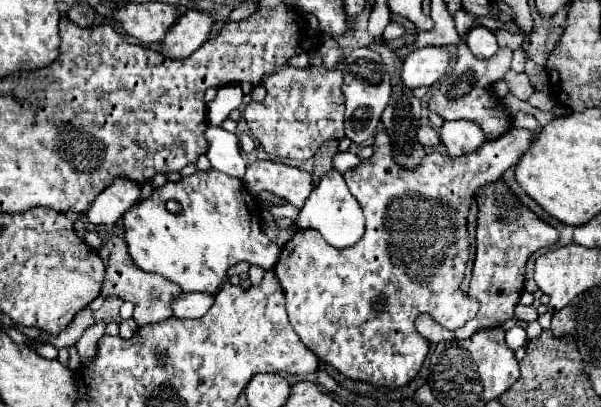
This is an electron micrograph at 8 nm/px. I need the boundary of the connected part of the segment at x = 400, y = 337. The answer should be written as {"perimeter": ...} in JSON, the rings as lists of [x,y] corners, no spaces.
{"perimeter":[[[509,128],[507,134],[501,136],[501,140],[491,140],[487,144],[483,144],[479,150],[475,150],[473,154],[467,154],[467,156],[459,156],[459,158],[449,158],[449,156],[443,156],[439,152],[433,152],[433,154],[427,154],[423,158],[423,162],[415,168],[415,170],[405,170],[401,168],[395,160],[393,160],[393,154],[391,154],[391,142],[389,142],[389,136],[387,132],[377,132],[375,134],[375,154],[365,160],[361,166],[353,168],[353,170],[347,170],[343,176],[345,176],[345,182],[349,186],[349,192],[355,196],[355,200],[359,202],[359,206],[363,208],[363,214],[365,214],[365,234],[363,238],[355,244],[355,246],[349,246],[349,248],[333,248],[331,244],[325,242],[325,238],[317,232],[317,230],[297,230],[295,236],[283,246],[281,250],[281,256],[275,264],[275,276],[279,278],[281,282],[281,288],[285,292],[285,300],[287,300],[287,314],[289,314],[289,322],[293,326],[293,330],[297,332],[297,336],[301,338],[301,342],[317,354],[319,360],[335,366],[341,374],[353,378],[353,380],[363,380],[363,382],[369,382],[373,386],[385,386],[385,388],[399,388],[399,386],[405,386],[409,384],[417,372],[421,370],[423,366],[423,360],[429,352],[429,342],[415,330],[415,320],[417,316],[421,314],[429,314],[437,324],[441,326],[447,326],[447,330],[457,330],[461,328],[467,320],[471,320],[477,310],[479,310],[479,302],[469,298],[467,294],[461,292],[461,282],[463,282],[463,274],[465,274],[465,264],[467,264],[467,256],[469,256],[469,236],[467,236],[467,214],[469,214],[469,206],[471,206],[471,200],[475,196],[475,192],[487,184],[491,184],[493,180],[501,178],[501,174],[515,166],[519,162],[519,158],[527,152],[527,148],[531,146],[531,142],[535,140],[535,134],[533,130],[519,130],[519,128]]]}

